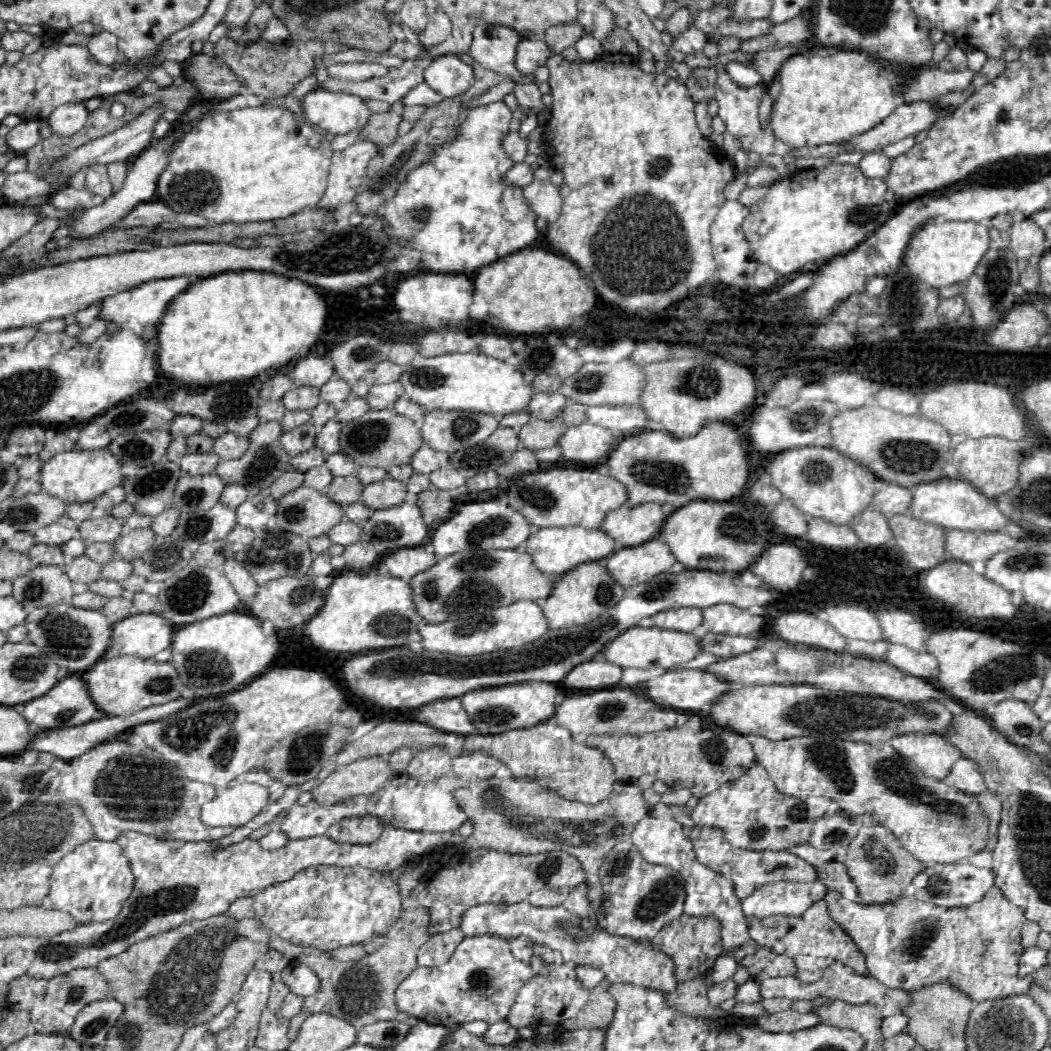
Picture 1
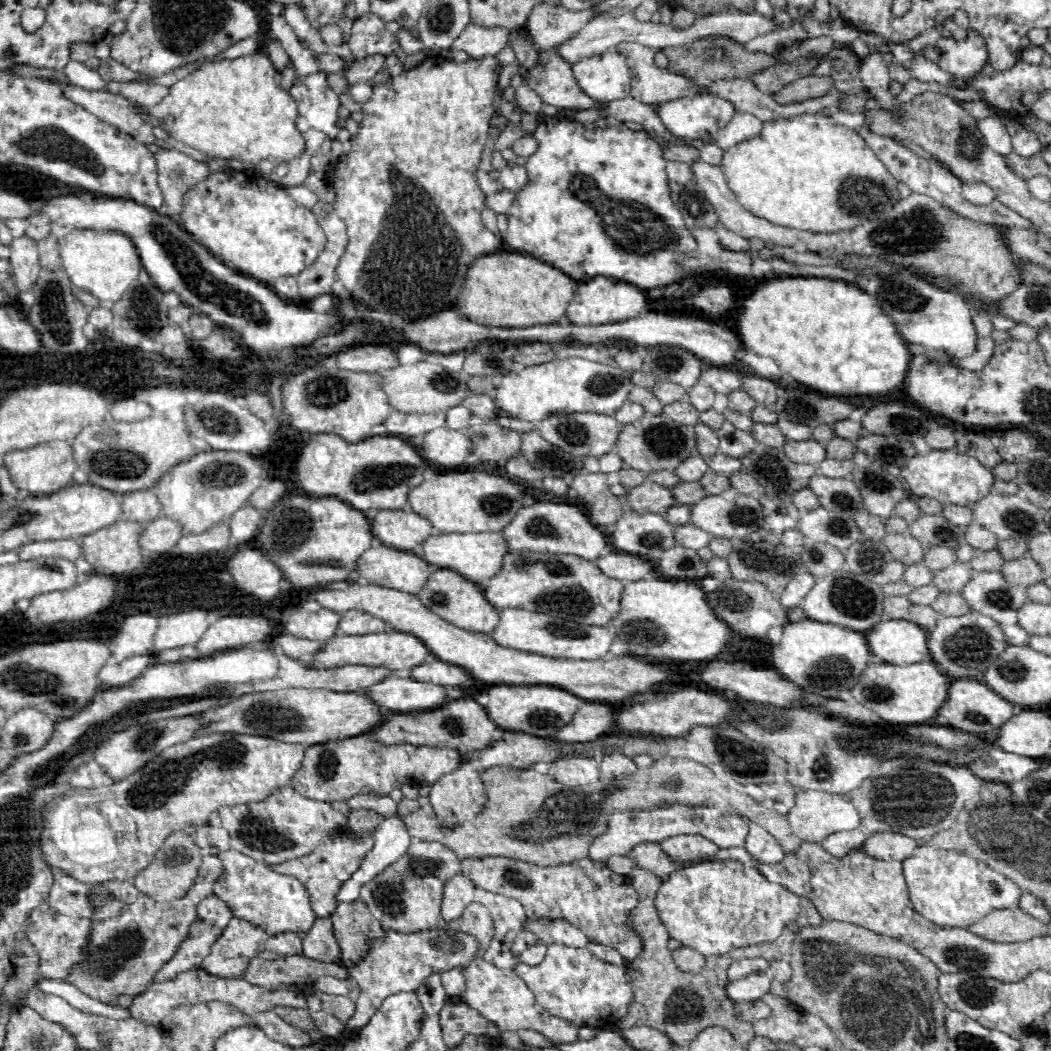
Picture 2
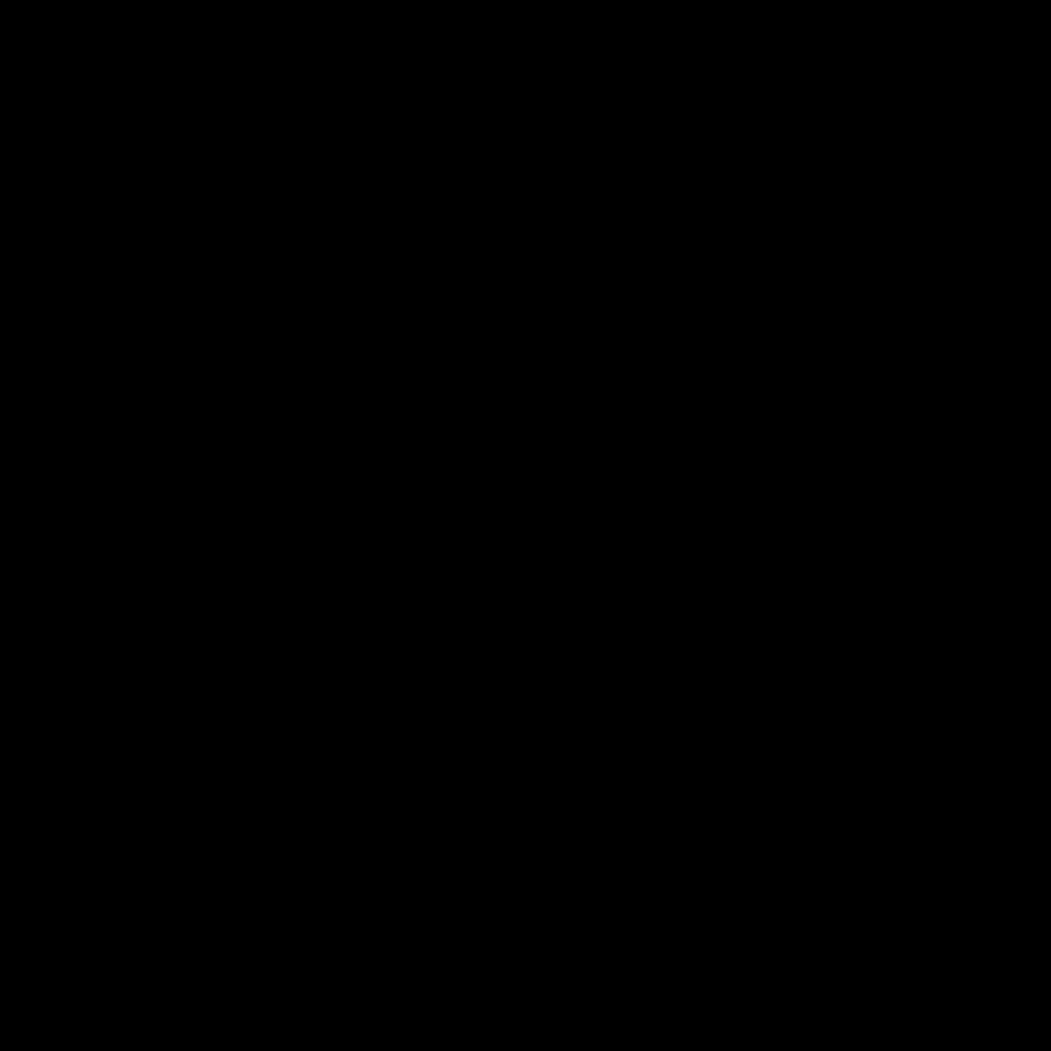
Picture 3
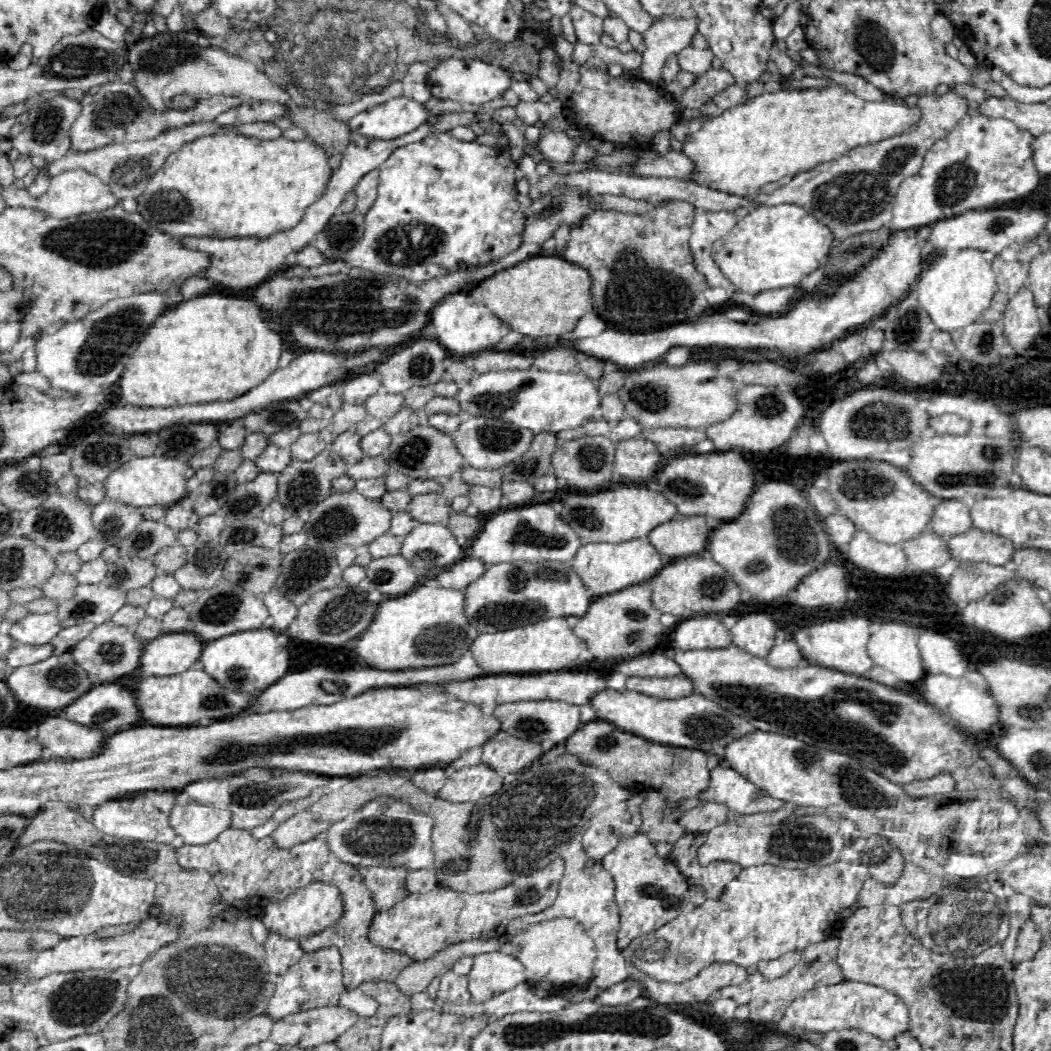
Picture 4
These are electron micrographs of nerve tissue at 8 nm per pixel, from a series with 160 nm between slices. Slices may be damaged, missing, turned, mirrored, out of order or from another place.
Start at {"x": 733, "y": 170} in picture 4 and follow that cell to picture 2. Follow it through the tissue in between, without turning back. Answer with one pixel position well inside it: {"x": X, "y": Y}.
{"x": 231, "y": 109}

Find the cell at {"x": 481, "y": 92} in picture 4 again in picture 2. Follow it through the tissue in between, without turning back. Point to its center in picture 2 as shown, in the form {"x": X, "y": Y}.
{"x": 605, "y": 77}

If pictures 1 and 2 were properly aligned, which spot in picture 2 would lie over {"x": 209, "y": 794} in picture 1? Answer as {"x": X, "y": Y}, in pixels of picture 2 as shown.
{"x": 841, "y": 794}

